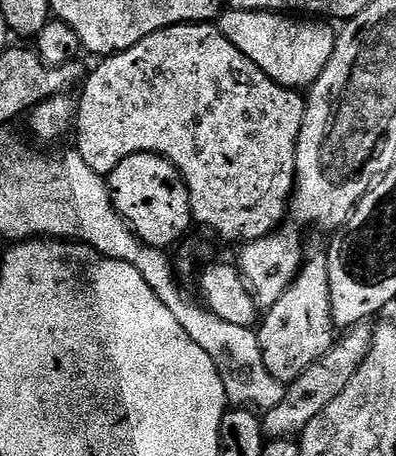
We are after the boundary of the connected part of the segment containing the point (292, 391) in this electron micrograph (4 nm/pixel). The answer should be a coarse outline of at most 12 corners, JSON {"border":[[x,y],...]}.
{"border":[[354,324],[281,402],[262,413],[264,437],[303,433],[357,374],[374,333]]}

